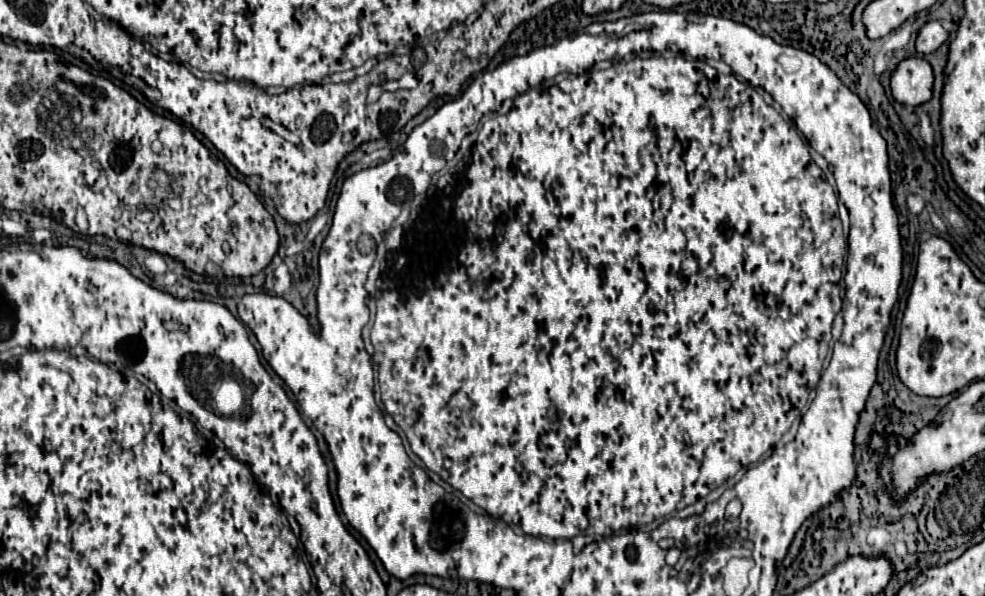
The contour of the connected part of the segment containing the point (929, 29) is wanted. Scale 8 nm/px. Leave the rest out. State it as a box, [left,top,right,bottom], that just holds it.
[916,20,948,54]

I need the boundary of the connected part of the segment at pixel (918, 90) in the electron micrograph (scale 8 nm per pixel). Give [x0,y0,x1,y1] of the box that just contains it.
[890,58,932,106]

